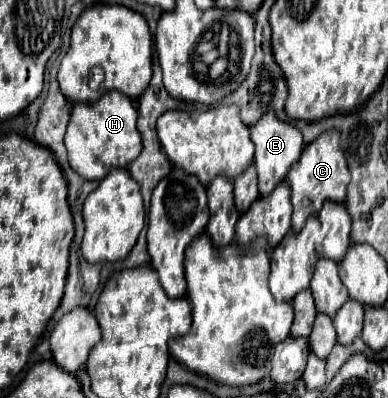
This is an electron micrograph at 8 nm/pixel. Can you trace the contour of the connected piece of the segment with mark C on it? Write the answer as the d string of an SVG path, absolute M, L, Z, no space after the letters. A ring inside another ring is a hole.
M335 129L321 133L313 143L305 147L301 159L293 165L287 179L291 185L291 203L293 203L293 231L301 231L305 219L309 215L319 213L323 201L345 201L345 191L351 181L351 173L347 169L347 161L339 147L339 133Z

